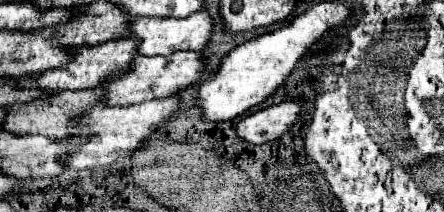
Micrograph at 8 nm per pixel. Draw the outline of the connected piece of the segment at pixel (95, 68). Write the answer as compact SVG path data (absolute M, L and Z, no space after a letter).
M118 38L118 40L98 44L98 46L82 46L78 48L78 56L72 58L68 64L40 74L38 84L42 88L52 88L52 90L96 88L98 82L106 78L106 74L118 74L118 70L126 70L126 66L130 64L130 58L134 58L134 42L130 42L130 38Z

